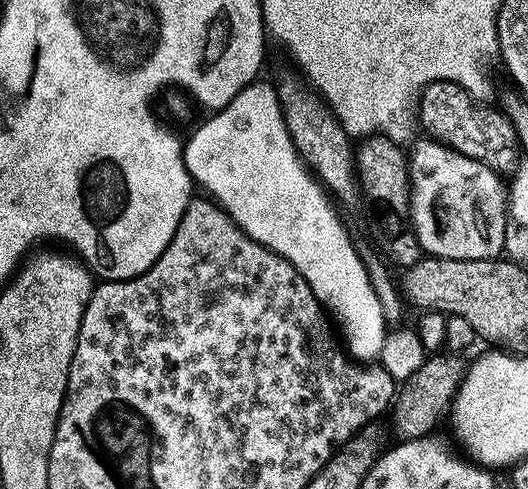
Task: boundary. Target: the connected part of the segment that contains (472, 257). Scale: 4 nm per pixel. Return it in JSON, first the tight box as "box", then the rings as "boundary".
{"box":[408,141,509,261],"boundary":[[[425,141],[420,143],[413,151],[410,151],[408,161],[408,181],[410,184],[410,194],[412,196],[412,227],[416,231],[416,236],[420,242],[421,252],[425,256],[431,257],[437,255],[443,259],[465,259],[466,261],[478,261],[479,259],[495,259],[504,250],[504,238],[506,237],[507,227],[509,225],[508,217],[508,191],[506,183],[499,174],[492,171],[486,164],[464,156],[455,151],[454,148],[445,146],[441,142]]]}

